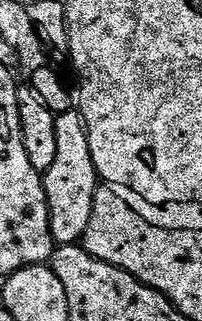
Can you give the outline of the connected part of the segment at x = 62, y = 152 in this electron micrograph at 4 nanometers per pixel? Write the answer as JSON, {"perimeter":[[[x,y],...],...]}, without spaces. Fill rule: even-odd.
{"perimeter":[[[77,108],[69,109],[66,113],[57,114],[54,122],[56,123],[56,159],[52,167],[48,167],[42,179],[50,212],[50,234],[54,237],[55,246],[76,245],[81,242],[84,231],[88,231],[88,219],[92,219],[92,203],[96,199],[100,178],[96,171],[96,163],[92,163],[92,147],[88,147],[88,131],[81,112]]]}

